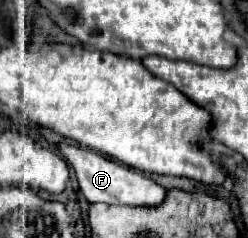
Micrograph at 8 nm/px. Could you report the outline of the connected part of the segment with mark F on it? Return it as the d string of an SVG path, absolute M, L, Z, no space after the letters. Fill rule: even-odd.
M66 142L56 144L56 148L66 158L66 162L74 168L80 192L86 196L88 202L128 204L128 206L154 206L154 204L162 202L162 196L166 196L166 188L158 186L146 174L142 174L138 170L132 170L130 166L118 164L118 162L110 160L110 158L104 158L104 156L100 156L94 150L80 148L80 146L66 144Z

